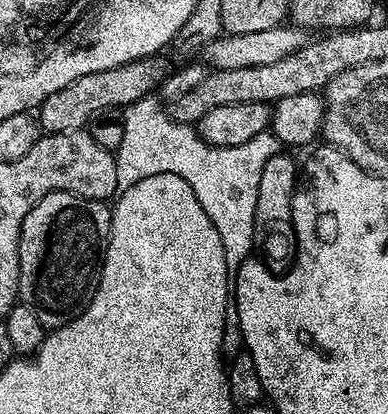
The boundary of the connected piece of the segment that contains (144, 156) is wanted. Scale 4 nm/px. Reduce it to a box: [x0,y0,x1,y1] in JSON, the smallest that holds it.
[114,94,282,274]

